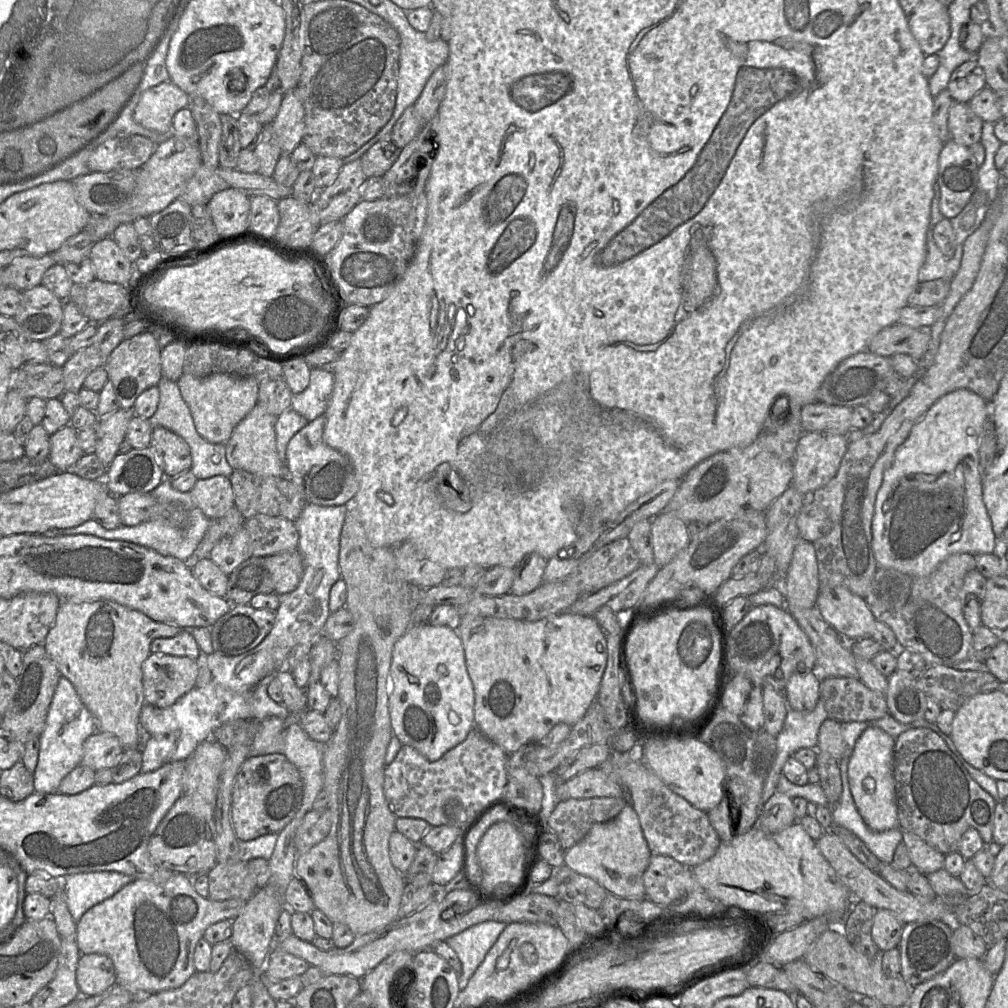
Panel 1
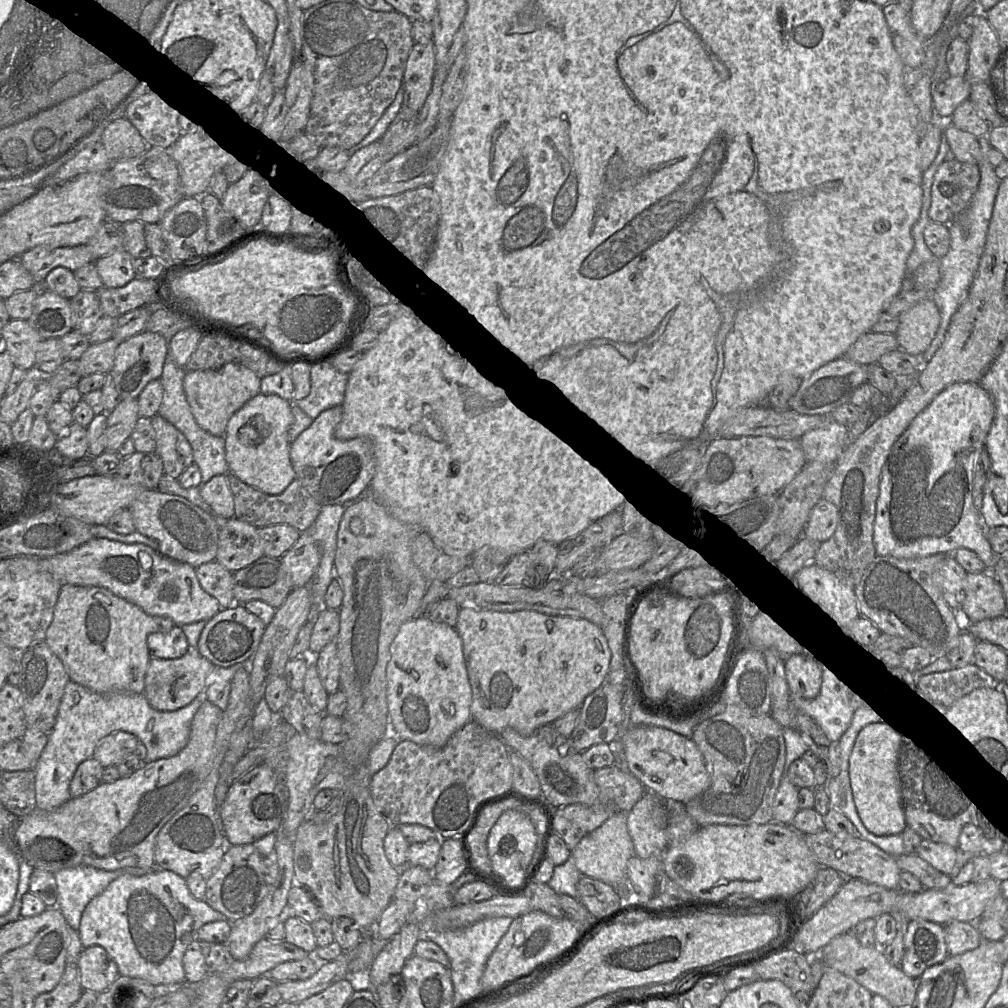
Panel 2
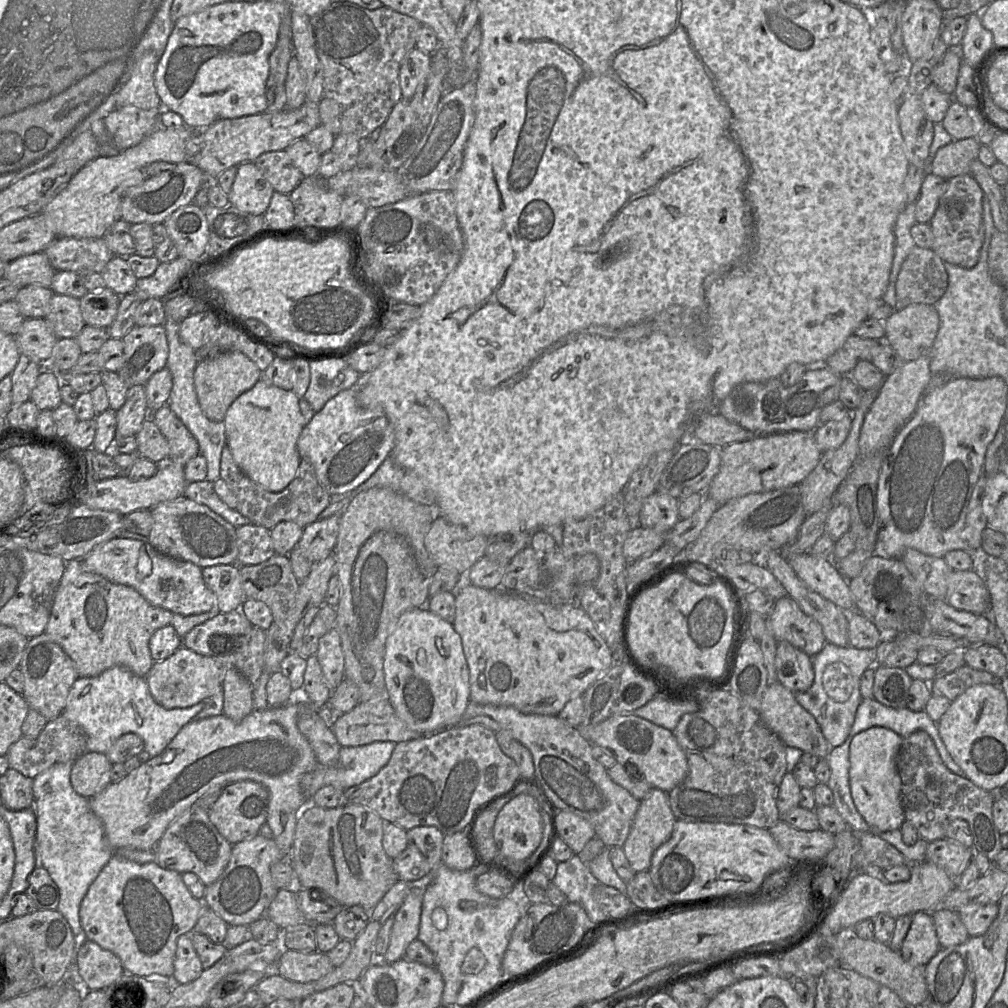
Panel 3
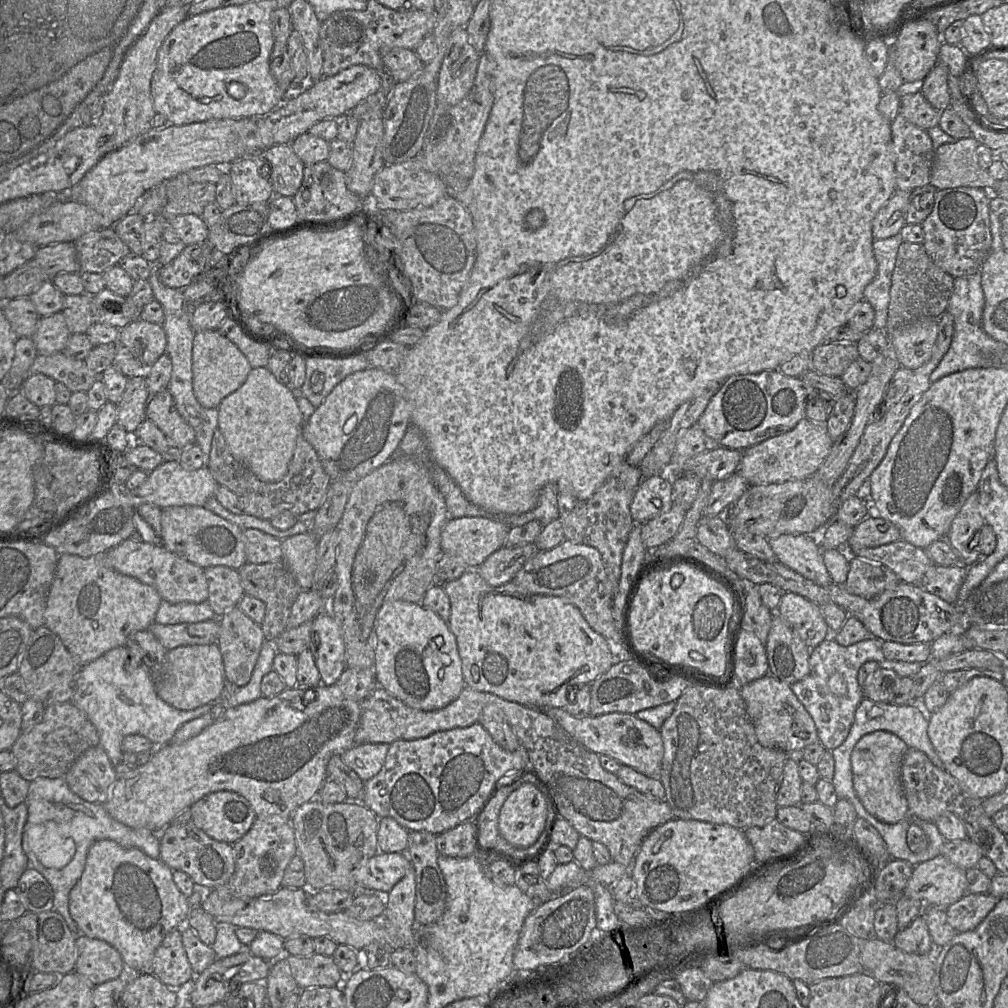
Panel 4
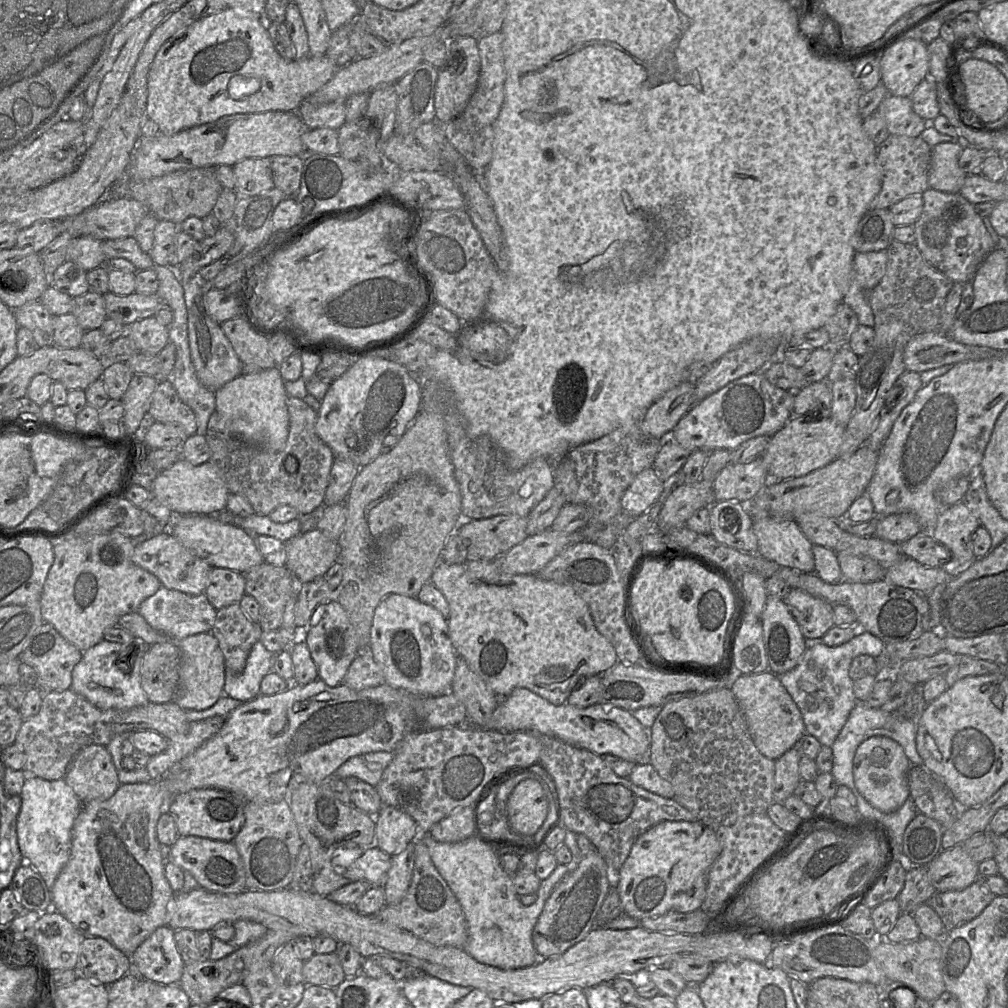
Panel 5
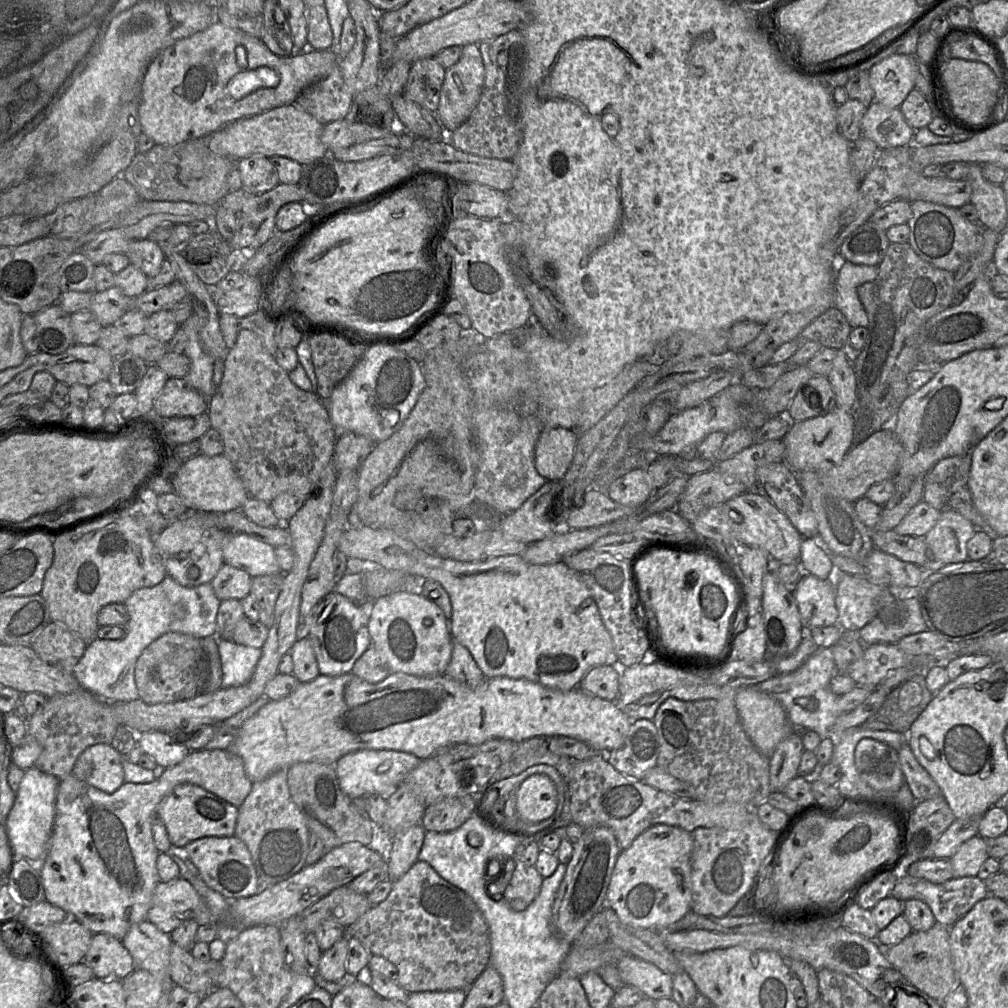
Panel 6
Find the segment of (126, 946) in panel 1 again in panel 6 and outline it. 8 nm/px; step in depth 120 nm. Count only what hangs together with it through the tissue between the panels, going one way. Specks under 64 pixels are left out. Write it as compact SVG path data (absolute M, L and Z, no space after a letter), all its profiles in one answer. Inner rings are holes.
M228 750L191 751L180 763L161 770L151 783L123 783L115 792L105 793L69 774L60 779L55 819L46 856L41 861L45 900L66 911L93 934L107 933L121 940L134 925L147 918L155 887L160 881L156 861L159 851L152 835L152 821L159 803L180 784L200 786L226 802L240 807L251 791L240 757Z

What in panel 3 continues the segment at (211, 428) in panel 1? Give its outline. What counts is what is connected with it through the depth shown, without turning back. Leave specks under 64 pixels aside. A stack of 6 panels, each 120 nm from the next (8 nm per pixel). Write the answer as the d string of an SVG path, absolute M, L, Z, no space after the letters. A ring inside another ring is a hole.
M225 351L199 361L194 370L194 387L198 403L204 415L211 421L224 421L232 402L251 389L262 376L262 371L243 353Z

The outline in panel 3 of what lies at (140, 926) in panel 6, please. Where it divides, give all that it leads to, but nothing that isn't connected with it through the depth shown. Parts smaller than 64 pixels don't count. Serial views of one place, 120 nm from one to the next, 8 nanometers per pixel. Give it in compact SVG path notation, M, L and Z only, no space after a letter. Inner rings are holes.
M183 934L177 940L172 979L177 984L188 984L202 974L202 963L193 947L190 934Z

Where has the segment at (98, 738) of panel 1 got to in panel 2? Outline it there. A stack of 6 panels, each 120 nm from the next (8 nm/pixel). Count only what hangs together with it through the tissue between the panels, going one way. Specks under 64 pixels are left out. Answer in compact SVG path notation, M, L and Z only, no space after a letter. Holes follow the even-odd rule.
M118 731L101 739L95 747L93 758L104 768L118 765L125 757L134 753L139 740L131 733Z

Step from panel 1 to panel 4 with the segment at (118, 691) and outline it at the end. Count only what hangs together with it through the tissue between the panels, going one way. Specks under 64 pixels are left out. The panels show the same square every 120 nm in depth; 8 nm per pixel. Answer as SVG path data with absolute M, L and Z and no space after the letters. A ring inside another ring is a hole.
M106 553L90 557L62 554L58 557L55 576L48 592L44 625L60 638L81 664L87 664L113 648L125 646L131 634L148 630L154 623L161 601L162 598L153 587L109 567Z

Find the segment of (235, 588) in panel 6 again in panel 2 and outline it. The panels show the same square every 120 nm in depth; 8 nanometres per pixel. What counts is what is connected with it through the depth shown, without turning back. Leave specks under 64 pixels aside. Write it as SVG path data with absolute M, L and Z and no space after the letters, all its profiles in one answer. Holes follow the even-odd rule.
M215 560L196 569L196 576L202 589L219 602L222 609L234 607L233 573Z

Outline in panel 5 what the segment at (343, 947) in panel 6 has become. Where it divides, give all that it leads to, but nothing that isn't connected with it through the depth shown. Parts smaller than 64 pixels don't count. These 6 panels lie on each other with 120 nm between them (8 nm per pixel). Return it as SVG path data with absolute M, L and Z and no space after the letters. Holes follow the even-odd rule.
M336 952L329 954L314 954L304 961L302 967L304 983L326 988L337 988L346 975Z

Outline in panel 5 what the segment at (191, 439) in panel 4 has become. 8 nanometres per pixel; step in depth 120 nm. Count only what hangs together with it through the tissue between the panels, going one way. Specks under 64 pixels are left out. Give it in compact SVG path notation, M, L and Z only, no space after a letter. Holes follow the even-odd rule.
M167 378L159 379L148 412L155 422L181 427L187 436L191 436L197 431L194 412L182 402Z

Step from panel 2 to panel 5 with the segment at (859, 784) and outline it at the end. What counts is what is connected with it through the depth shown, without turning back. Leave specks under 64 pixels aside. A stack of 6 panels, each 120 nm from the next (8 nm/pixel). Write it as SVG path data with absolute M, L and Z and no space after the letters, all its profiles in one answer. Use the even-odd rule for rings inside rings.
M872 736L856 750L853 760L854 782L860 794L873 807L885 813L894 812L910 798L910 767L911 763L898 742L886 736Z

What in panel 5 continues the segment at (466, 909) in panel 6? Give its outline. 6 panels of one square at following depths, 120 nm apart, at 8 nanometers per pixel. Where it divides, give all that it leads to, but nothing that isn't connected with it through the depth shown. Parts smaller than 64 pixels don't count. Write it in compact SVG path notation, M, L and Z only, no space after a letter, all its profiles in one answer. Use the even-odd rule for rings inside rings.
M422 836L414 842L414 868L404 898L396 905L385 905L376 917L435 946L464 948L468 931L463 909L447 882L435 868Z

